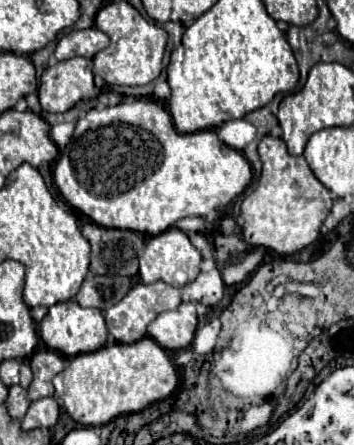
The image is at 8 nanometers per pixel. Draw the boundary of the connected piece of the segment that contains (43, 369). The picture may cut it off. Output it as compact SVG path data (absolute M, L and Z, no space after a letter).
M51 349L37 351L31 357L29 367L33 371L33 381L27 389L27 399L37 401L41 397L51 397L53 395L55 389L53 389L51 379L65 369L65 357L57 351L51 351Z

